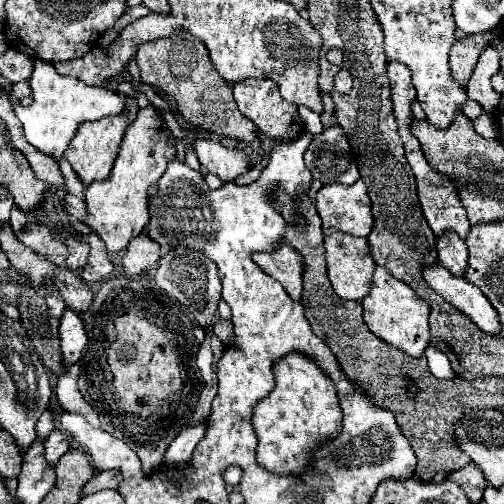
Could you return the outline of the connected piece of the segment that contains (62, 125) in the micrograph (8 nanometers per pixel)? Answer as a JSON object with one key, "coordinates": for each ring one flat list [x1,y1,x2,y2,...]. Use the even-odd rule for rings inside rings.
{"coordinates":[[35,60,35,72,33,72,29,84,31,84,33,102,29,106,15,104,15,114,25,128,25,138,37,150,43,150,45,154,57,158,57,164,65,176,69,192,83,200,85,184,79,180,79,176,75,176,75,170,71,168,71,164,67,164,67,160,63,160,67,142,71,142,71,138,75,136,79,120,95,121,105,116,118,114,119,110,123,110,123,106,125,106,125,96,121,96,105,86,87,86,79,78,61,76,55,70,55,66,45,60]]}

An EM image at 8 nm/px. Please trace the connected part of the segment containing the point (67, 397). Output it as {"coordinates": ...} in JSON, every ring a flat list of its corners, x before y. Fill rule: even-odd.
{"coordinates":[[77,362,69,367,69,372,59,376,59,382,57,382,57,400,59,404,63,406,63,410,67,412,73,412,73,414,81,414,83,418,89,420,91,426,95,428,101,428,99,424,99,418,97,418,97,412,91,408,91,404,85,402,85,398,81,396,78,388,78,377,81,372,81,363]]}

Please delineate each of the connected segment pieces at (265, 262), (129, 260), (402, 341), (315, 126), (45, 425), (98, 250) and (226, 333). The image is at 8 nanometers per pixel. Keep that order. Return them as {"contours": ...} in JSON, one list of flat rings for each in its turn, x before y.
{"contours":[[[283,244,275,254,255,254,253,260,283,284,292,300,299,302,303,296,303,256,293,252,291,244]],[[139,234,131,244,127,246,127,252,123,256,123,266,127,276,139,276,141,272,147,272,157,266,161,254,159,254,159,244,151,240,145,234]],[[377,266,375,274,373,274,371,292,365,296,361,306,363,306,363,318,375,336,379,336,381,340,389,342,391,346,407,352,409,356,415,356,415,358,423,356,423,352,431,340,431,332,429,332,429,324,427,324,429,308,427,308,427,302,421,300,411,286,393,278,385,268]],[[299,106,299,116,305,122,305,130,307,132,311,132,311,134,321,134,323,132,323,124,319,120,319,114,315,114,307,106]],[[47,408,47,412,43,412,43,416,39,418,39,422,37,422,37,436,41,440,45,440,49,436,49,432,53,430,53,426,55,426,53,418,55,418,55,410,53,408]],[[95,234,83,236,83,240,89,242,91,252,89,252,87,266,81,272,81,278,87,284,95,284,95,282,103,282,103,280,111,278,111,274,115,272,115,264,109,260,109,252,107,252,105,244]],[[217,320,213,324,213,334,225,344,225,346,231,346,235,340,233,340,233,324,227,322,227,320]]]}

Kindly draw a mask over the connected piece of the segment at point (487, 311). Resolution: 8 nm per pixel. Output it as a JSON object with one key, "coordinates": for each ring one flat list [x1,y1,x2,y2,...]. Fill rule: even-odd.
{"coordinates":[[441,264,423,268,423,278,439,296,443,296,463,314,467,314,483,332,499,334,499,316,495,308,471,282,453,276]]}

